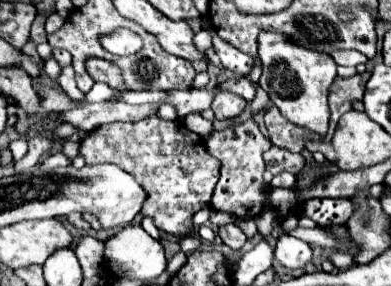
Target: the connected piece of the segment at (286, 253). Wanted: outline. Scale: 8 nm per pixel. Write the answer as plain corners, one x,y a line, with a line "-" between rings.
279,236
275,244
275,258
285,268
303,268
311,260
311,246
293,236

